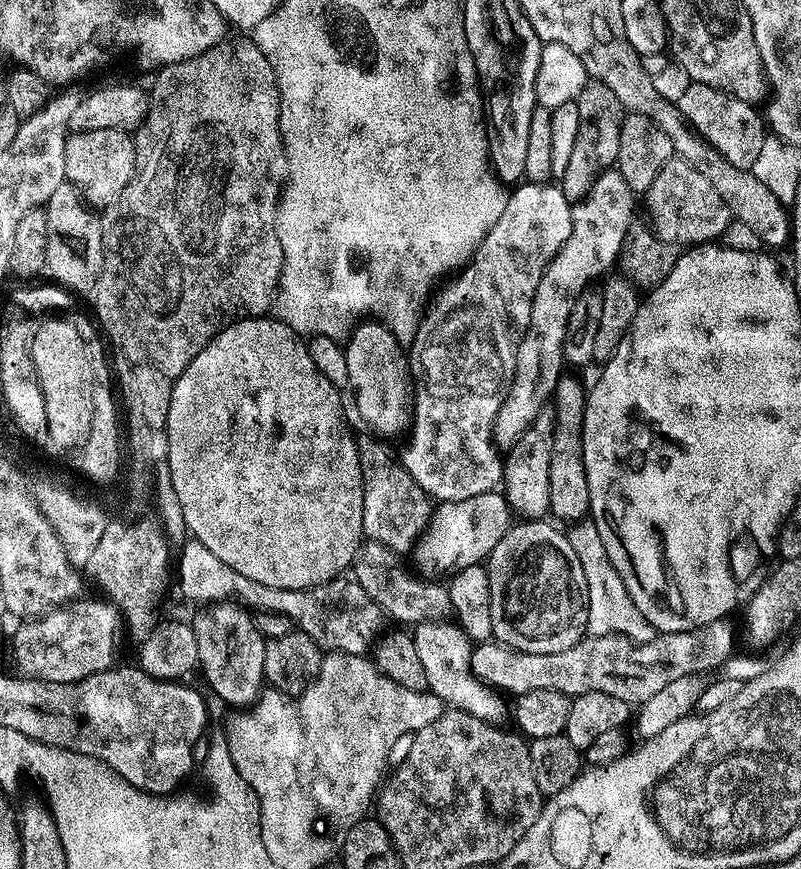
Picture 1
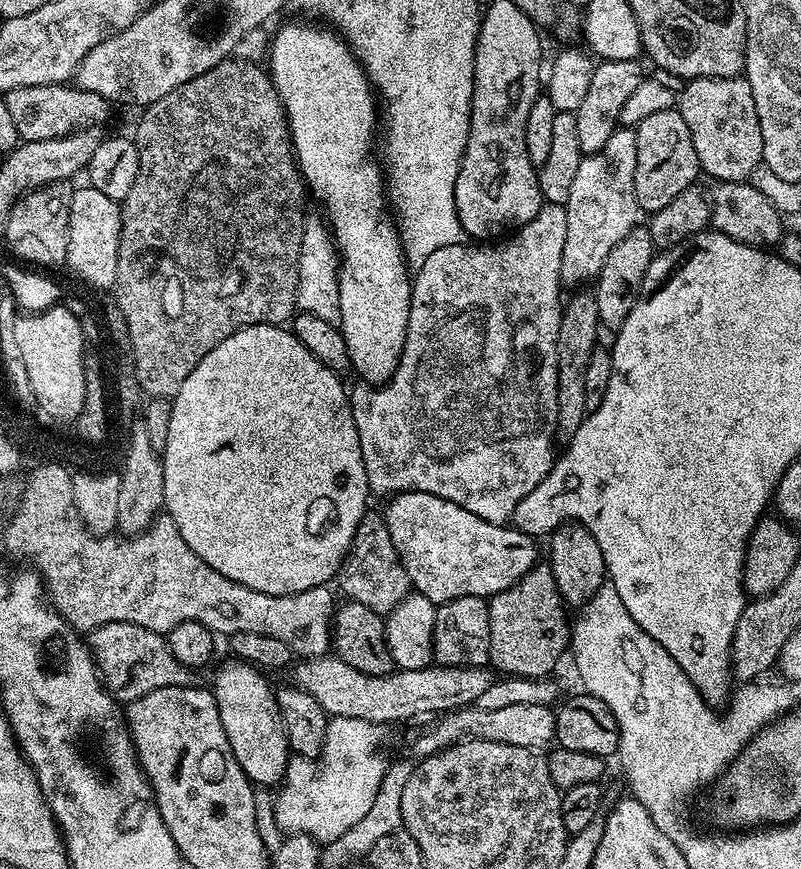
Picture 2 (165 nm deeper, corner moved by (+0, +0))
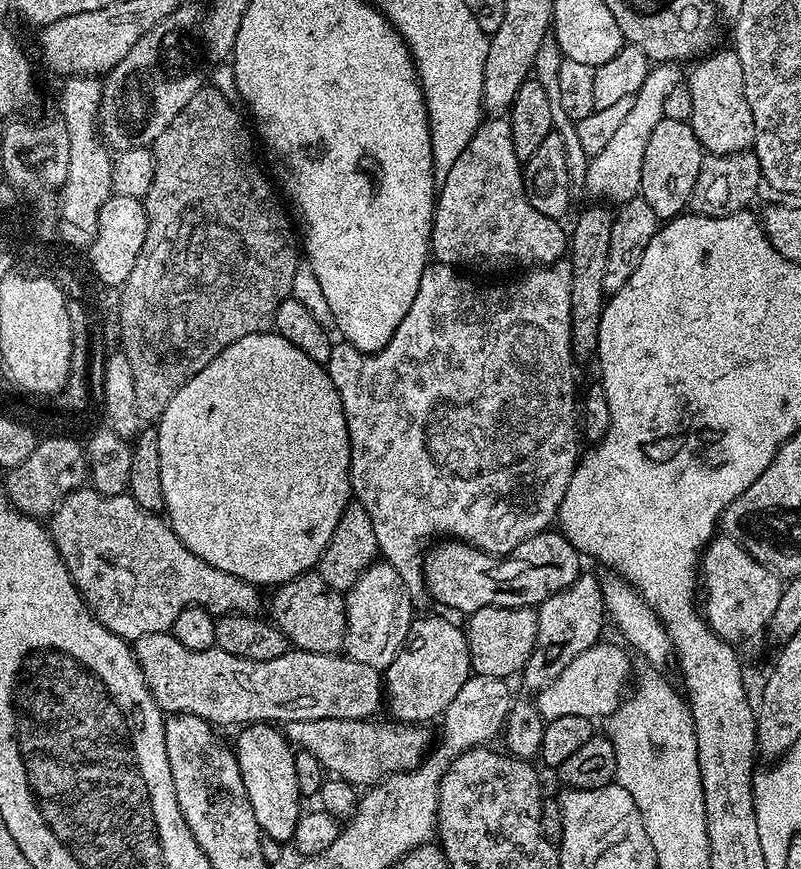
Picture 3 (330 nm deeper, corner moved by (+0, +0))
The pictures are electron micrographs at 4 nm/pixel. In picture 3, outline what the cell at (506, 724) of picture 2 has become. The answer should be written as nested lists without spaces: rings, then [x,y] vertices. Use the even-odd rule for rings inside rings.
[[[342,718],[289,720],[285,723],[284,733],[293,747],[314,754],[325,771],[356,788],[368,788],[394,773],[416,768],[432,746],[425,725],[378,721]]]

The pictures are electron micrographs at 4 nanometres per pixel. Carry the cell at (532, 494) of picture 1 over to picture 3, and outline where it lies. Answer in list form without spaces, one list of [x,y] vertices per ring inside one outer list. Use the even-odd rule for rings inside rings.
[[[600,202],[589,203],[589,208],[580,212],[576,225],[570,228],[570,243],[567,255],[572,265],[572,285],[570,286],[570,314],[572,315],[572,355],[595,357],[596,343],[598,342],[598,326],[602,318],[602,310],[606,303],[604,290],[604,279],[606,278],[606,254],[610,254],[610,230],[614,219],[614,212],[611,207]]]

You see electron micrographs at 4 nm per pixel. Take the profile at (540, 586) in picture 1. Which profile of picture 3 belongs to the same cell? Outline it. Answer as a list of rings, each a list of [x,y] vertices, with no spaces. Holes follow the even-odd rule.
[[[486,606],[467,617],[471,671],[478,676],[493,676],[499,680],[523,673],[530,654],[536,649],[538,618],[536,608],[503,608]]]

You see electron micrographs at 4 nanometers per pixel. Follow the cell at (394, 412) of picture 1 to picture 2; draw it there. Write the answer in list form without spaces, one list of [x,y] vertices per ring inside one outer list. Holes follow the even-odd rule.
[[[315,23],[288,24],[276,32],[272,40],[272,49],[268,52],[267,71],[272,78],[272,85],[278,90],[280,101],[284,104],[284,111],[288,114],[288,134],[292,142],[292,151],[296,154],[296,165],[300,168],[300,175],[304,177],[304,183],[310,189],[310,196],[320,200],[322,207],[328,211],[327,223],[330,225],[332,239],[338,253],[338,298],[340,299],[340,319],[338,327],[346,338],[346,350],[350,354],[352,363],[351,371],[357,372],[359,379],[365,384],[373,386],[384,384],[391,380],[398,362],[402,358],[402,350],[406,342],[406,326],[410,318],[410,300],[412,299],[412,280],[410,279],[410,268],[404,259],[404,247],[400,244],[398,229],[390,219],[389,209],[386,207],[386,176],[382,171],[381,161],[372,153],[372,139],[378,136],[378,100],[374,95],[374,89],[364,75],[364,67],[357,60],[352,49],[344,43],[343,39],[335,31],[327,27],[315,28]]]

